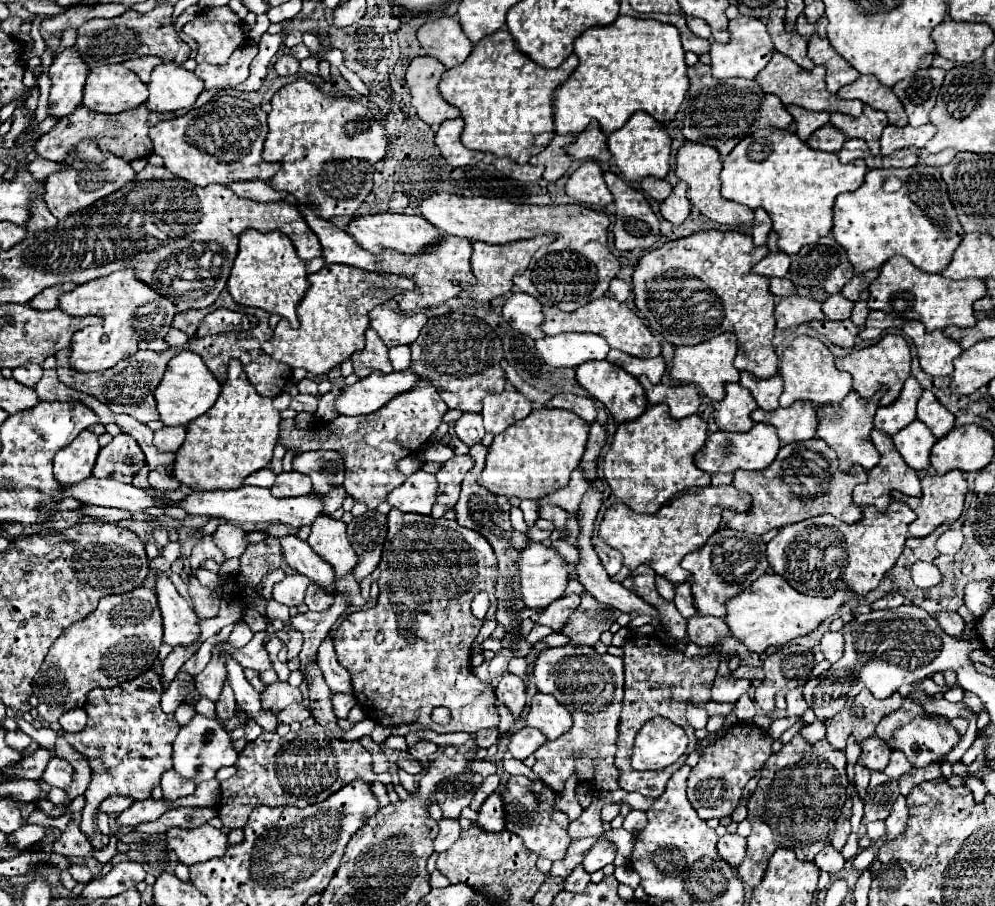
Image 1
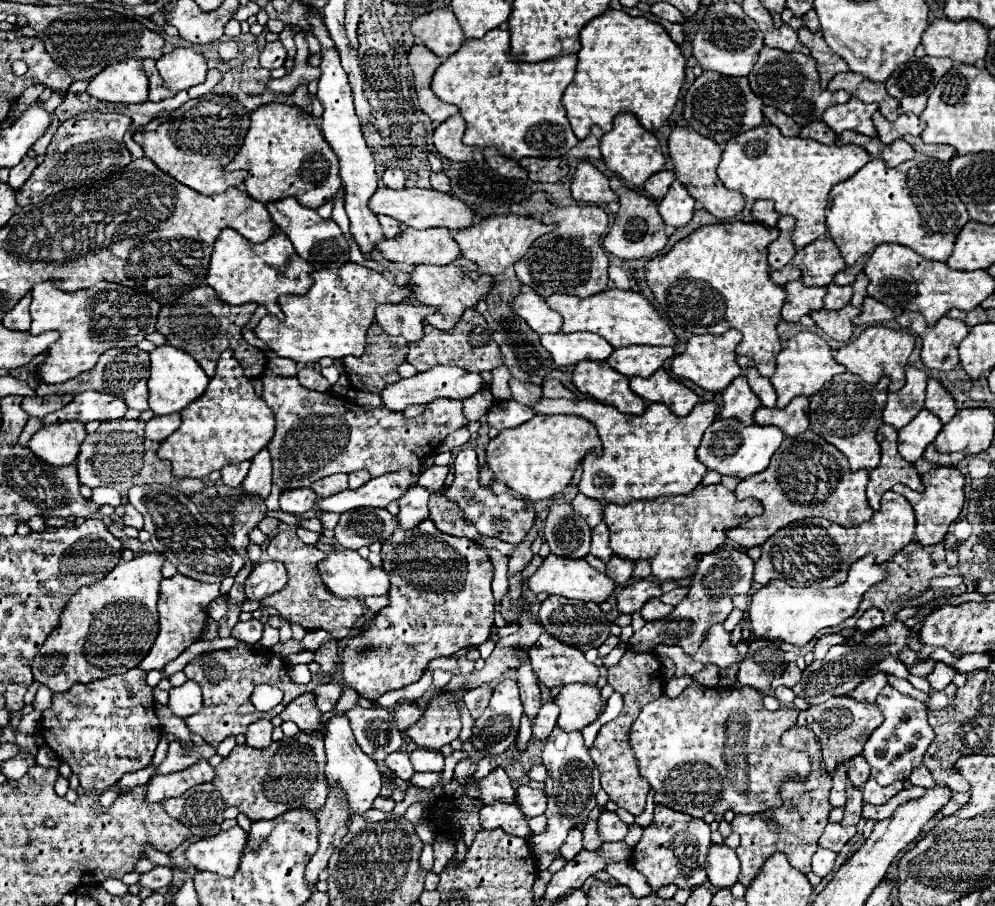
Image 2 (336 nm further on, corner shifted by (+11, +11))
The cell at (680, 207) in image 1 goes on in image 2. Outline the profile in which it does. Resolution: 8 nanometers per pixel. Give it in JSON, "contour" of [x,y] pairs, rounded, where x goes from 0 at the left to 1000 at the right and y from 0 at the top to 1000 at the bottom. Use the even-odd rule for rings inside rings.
{"contour":[[[677,199],[671,214],[661,223],[661,234],[669,247],[683,252],[693,245],[697,234],[697,221],[693,219],[691,210],[681,199]]]}

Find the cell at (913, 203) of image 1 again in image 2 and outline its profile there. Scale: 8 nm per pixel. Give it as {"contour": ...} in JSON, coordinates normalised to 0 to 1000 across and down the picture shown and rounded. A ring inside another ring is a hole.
{"contour":[[[921,170],[921,174],[911,177],[901,185],[892,185],[884,174],[874,177],[858,194],[840,203],[834,210],[832,230],[830,230],[832,258],[836,260],[838,269],[842,272],[842,276],[852,294],[856,294],[864,283],[876,280],[878,274],[888,267],[909,269],[931,287],[951,289],[953,283],[957,280],[959,265],[961,265],[965,252],[973,243],[975,243],[973,234],[957,205],[957,199],[953,192],[953,181],[949,181],[937,172],[929,172],[929,170]]]}

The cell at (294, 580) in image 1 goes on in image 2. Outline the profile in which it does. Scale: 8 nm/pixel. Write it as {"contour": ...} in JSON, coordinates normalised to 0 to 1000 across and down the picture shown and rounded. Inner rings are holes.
{"contour":[[[259,620],[245,642],[249,662],[263,662],[287,647],[287,629],[283,620]]]}

